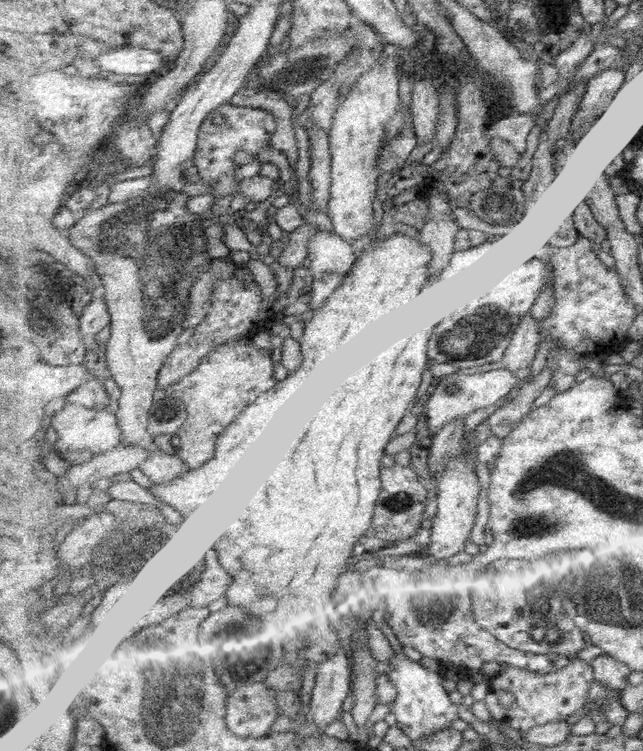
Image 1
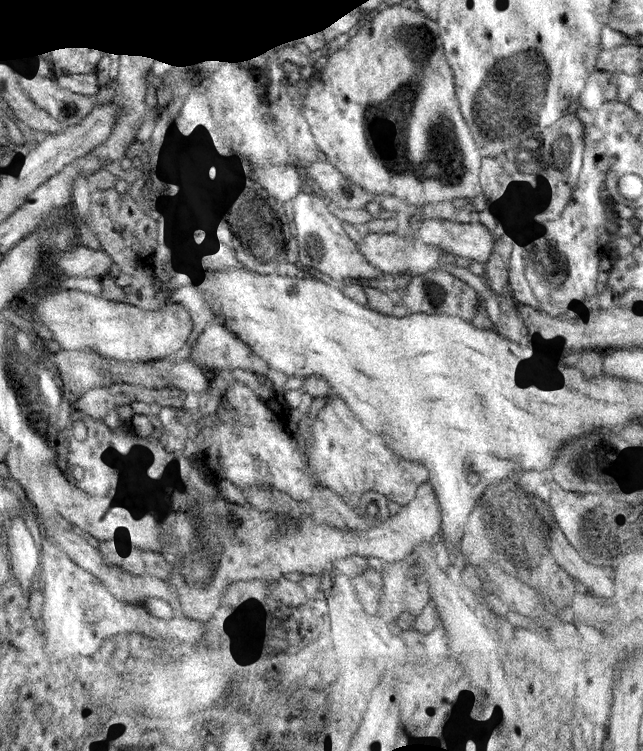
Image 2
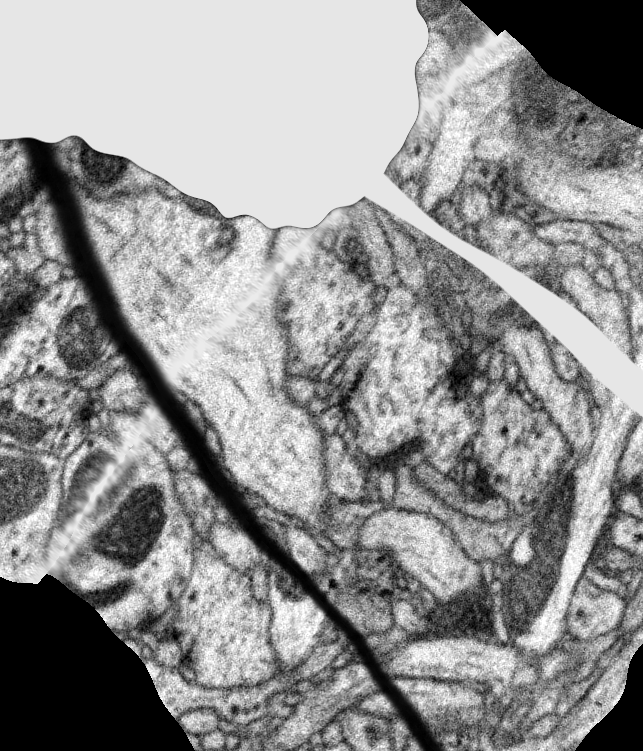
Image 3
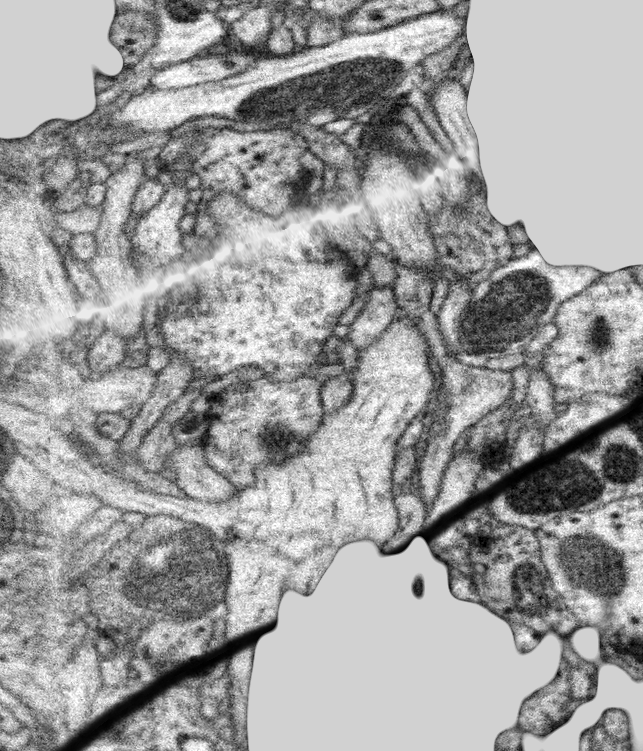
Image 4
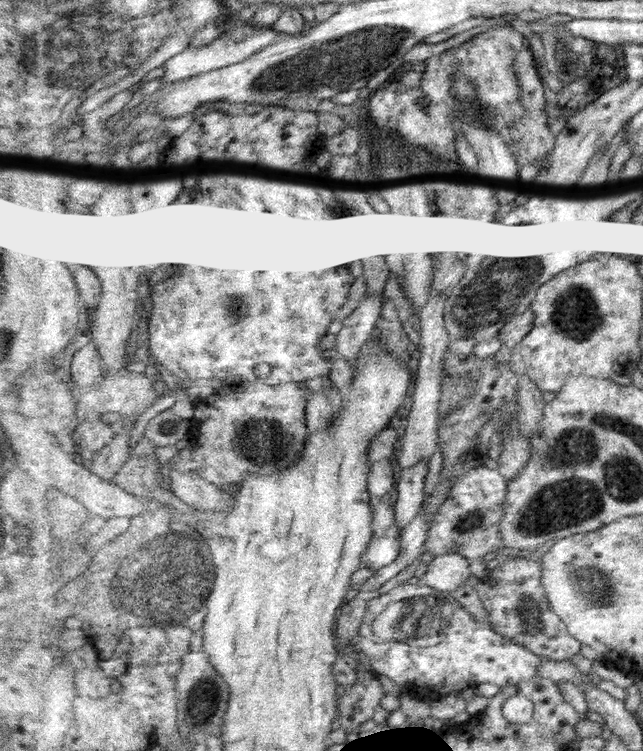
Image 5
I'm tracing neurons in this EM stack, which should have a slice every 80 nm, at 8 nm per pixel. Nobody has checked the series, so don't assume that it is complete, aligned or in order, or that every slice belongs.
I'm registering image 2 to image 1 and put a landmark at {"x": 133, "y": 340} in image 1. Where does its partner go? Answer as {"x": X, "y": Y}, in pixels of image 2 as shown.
{"x": 301, "y": 549}

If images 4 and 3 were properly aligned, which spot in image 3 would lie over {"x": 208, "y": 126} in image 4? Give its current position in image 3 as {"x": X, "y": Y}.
{"x": 578, "y": 443}

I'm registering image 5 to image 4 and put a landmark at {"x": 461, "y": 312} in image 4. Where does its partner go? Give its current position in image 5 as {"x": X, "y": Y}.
{"x": 445, "y": 300}

